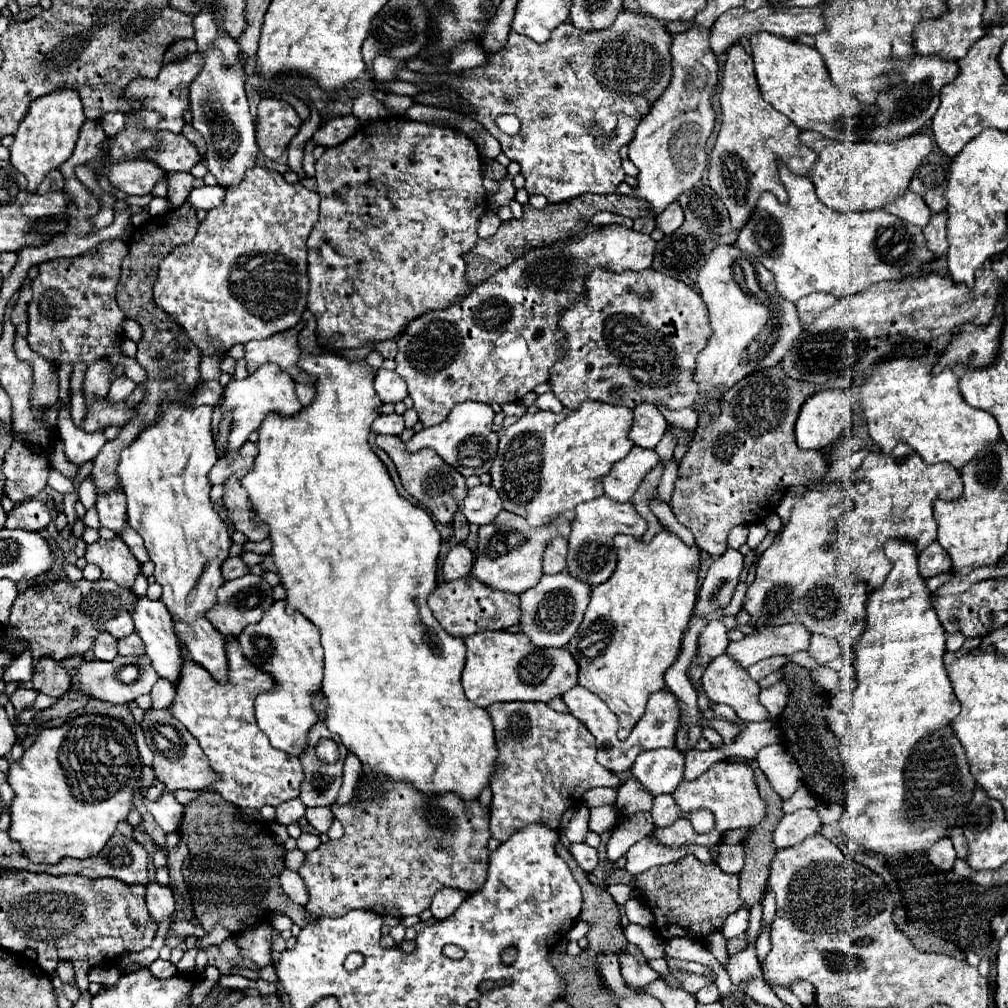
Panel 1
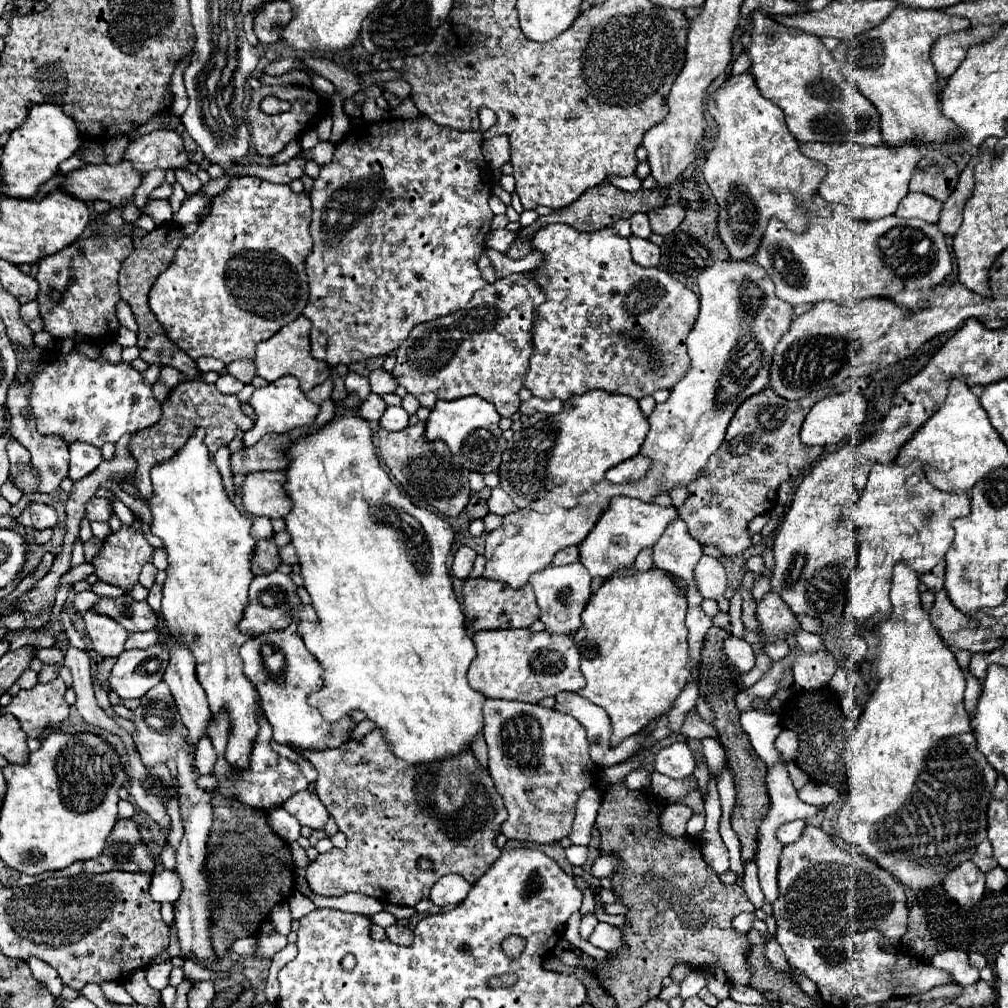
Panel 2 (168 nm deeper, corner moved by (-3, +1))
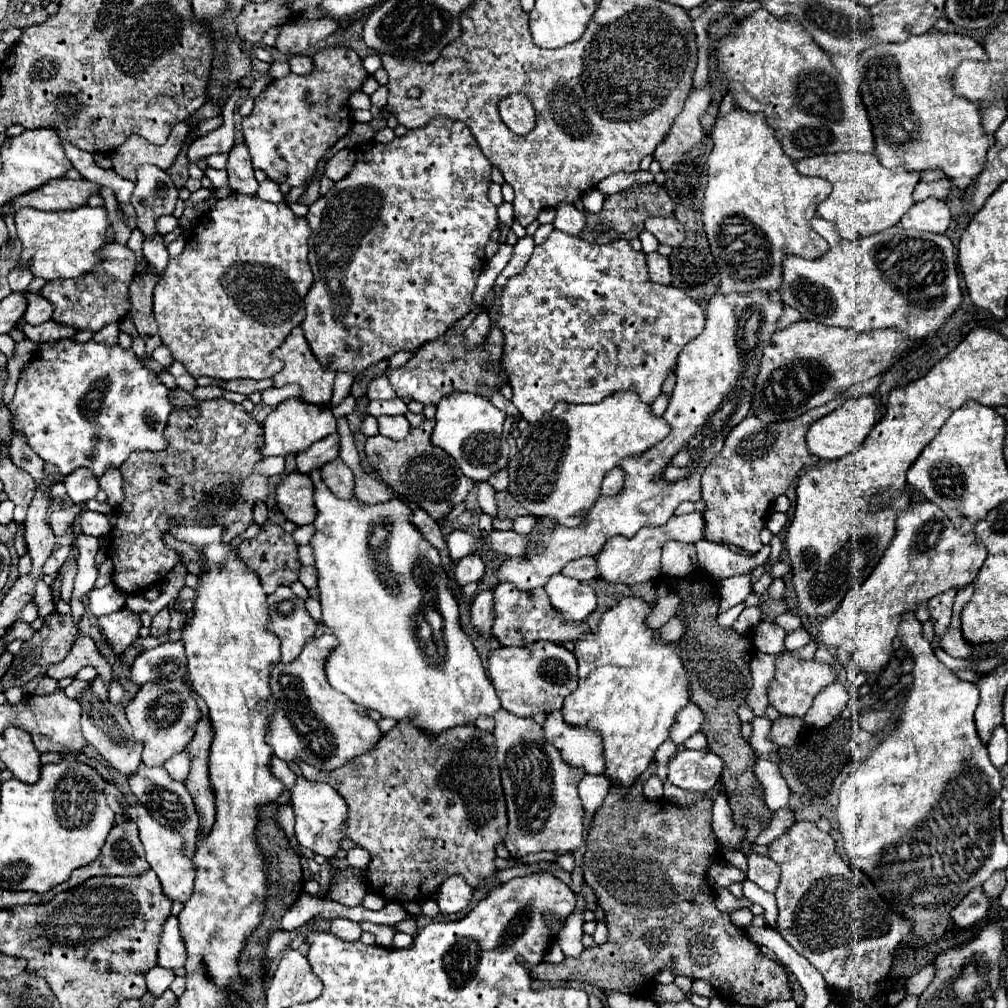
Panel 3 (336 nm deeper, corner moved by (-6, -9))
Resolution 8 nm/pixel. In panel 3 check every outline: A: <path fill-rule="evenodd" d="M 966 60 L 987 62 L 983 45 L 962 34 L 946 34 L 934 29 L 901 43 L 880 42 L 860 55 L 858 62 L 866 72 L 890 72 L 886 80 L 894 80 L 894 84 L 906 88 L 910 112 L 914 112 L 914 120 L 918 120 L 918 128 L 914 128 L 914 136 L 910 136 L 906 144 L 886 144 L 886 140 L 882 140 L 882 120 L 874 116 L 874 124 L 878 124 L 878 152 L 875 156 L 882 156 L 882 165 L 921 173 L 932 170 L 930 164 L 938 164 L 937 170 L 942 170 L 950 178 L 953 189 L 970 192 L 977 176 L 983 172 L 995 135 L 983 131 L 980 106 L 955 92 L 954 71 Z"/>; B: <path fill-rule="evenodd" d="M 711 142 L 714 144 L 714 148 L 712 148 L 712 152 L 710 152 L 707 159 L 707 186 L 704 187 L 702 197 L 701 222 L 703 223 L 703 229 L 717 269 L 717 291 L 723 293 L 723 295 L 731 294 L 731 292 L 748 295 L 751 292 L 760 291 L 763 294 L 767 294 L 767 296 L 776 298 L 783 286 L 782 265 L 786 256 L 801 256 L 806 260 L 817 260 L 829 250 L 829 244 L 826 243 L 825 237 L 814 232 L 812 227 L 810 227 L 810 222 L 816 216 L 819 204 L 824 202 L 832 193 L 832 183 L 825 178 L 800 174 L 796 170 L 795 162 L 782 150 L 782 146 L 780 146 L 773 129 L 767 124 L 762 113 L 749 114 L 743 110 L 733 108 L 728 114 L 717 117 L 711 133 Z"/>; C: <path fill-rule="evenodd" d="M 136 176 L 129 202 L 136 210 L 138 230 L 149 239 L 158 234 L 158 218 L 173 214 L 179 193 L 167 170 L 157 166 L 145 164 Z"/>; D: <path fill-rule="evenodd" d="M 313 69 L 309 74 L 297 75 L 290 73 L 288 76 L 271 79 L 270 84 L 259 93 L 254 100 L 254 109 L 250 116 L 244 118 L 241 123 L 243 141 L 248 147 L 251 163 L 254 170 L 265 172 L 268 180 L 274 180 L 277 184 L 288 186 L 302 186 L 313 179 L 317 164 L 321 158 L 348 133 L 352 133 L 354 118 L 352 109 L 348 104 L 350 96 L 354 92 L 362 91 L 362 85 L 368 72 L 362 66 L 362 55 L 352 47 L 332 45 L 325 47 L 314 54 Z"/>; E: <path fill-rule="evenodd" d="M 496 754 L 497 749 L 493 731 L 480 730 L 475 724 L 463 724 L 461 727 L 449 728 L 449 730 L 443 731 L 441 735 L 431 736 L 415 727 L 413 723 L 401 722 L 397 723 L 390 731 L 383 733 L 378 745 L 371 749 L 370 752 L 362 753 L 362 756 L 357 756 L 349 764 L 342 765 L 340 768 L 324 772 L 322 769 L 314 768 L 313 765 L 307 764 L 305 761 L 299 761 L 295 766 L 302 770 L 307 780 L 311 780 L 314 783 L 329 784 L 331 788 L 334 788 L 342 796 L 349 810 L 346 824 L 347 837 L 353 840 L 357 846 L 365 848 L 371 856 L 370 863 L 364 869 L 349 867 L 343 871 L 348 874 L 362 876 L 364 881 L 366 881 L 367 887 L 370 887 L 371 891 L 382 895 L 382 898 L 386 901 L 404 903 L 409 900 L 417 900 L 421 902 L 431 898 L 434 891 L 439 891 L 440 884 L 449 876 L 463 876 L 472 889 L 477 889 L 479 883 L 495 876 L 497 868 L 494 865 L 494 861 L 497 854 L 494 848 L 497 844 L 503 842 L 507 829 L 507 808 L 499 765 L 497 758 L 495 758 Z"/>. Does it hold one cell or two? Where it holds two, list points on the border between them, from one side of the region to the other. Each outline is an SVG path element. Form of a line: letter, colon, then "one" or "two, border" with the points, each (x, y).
A: one
B: one
C: one
D: one
E: one

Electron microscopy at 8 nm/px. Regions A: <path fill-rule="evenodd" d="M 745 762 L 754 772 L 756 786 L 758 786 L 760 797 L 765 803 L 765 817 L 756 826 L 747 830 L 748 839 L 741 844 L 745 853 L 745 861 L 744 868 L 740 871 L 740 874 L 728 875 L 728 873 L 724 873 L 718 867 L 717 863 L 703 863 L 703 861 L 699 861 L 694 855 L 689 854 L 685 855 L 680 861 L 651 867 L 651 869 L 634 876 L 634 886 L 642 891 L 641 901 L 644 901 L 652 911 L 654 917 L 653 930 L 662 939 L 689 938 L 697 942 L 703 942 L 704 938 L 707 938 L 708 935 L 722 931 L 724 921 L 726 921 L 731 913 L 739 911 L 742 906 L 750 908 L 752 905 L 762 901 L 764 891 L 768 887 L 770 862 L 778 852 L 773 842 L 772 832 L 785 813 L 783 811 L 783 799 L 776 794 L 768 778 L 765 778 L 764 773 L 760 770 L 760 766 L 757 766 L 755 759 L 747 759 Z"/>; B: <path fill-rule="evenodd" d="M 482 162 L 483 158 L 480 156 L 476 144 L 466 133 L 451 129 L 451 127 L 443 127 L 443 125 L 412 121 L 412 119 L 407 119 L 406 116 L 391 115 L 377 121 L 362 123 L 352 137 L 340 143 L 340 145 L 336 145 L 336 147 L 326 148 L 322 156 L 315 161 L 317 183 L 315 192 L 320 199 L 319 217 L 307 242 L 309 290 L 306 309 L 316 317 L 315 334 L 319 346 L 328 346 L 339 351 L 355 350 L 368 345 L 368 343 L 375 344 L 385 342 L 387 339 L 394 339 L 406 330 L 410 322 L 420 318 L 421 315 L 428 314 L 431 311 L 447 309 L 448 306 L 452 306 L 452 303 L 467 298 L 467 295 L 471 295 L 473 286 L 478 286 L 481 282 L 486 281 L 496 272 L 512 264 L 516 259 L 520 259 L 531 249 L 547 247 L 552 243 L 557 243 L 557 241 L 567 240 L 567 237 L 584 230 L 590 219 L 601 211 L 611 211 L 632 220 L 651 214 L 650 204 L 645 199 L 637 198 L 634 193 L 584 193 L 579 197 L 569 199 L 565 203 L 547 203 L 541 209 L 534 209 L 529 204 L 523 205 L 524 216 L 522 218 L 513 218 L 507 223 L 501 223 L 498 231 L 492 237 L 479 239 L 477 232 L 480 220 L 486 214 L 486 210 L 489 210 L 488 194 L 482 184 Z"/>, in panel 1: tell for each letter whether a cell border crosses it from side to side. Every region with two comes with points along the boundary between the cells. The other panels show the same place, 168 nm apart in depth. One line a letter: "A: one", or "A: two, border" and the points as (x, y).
A: two, border (739, 875), (738, 894), (744, 905)
B: two, border (479, 240), (467, 252), (464, 258), (467, 281), (472, 286)

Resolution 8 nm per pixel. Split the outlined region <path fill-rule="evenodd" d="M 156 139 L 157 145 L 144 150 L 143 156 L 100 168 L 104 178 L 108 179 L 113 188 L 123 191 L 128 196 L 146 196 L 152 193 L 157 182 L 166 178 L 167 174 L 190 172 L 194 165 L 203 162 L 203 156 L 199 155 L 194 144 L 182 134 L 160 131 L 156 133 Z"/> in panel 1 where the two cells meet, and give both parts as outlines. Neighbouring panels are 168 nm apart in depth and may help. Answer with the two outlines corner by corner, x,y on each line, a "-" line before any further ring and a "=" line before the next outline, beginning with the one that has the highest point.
171,131
156,133
157,145
143,151
143,158
154,162
167,174
190,172
197,163
203,162
194,144
182,134
=
143,156
102,166
100,171
113,188
128,196
151,194
157,182
167,177
167,172

